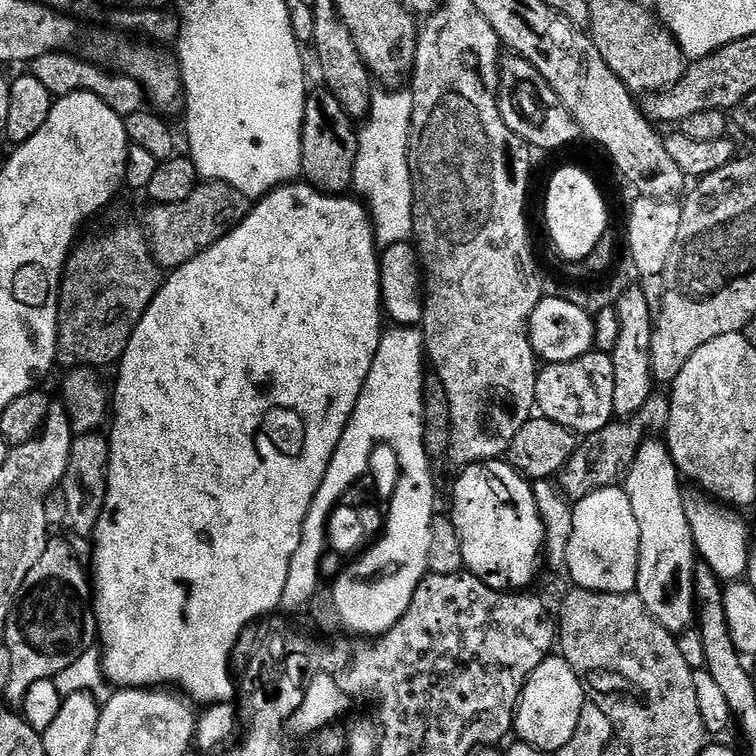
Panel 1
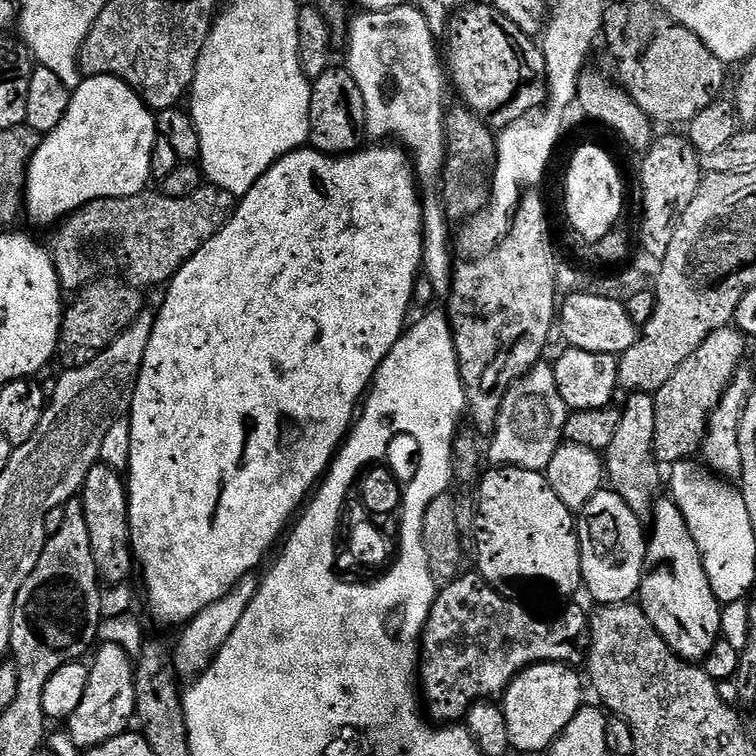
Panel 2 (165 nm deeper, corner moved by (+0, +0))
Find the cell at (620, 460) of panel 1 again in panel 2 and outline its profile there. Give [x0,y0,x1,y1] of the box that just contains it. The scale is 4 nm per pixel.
[653,326,747,466]

